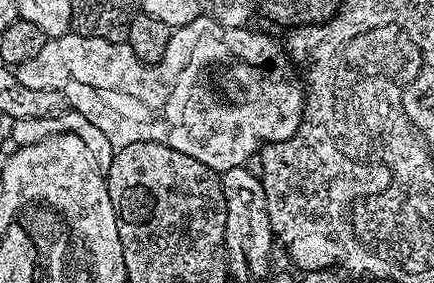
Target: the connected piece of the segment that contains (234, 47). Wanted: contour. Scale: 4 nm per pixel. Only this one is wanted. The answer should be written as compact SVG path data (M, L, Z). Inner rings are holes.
M209 16L197 18L177 27L170 35L164 56L158 62L149 64L141 62L132 52L132 48L126 44L107 44L104 40L87 40L86 37L71 32L46 41L44 48L40 48L37 56L32 56L32 60L24 60L24 64L17 66L16 73L20 84L24 84L24 88L60 92L66 98L67 107L80 112L80 116L92 120L92 124L96 124L96 128L100 128L100 132L104 132L104 136L112 140L115 148L137 142L164 144L168 148L176 148L176 152L184 152L184 156L192 156L200 160L200 164L208 164L208 168L221 172L228 168L247 165L251 161L249 158L253 154L255 157L263 144L283 142L291 138L302 127L302 113L306 110L306 91L299 79L297 82L296 79L290 78L292 63L283 43L279 39L277 42L276 39L269 38L266 34L257 34L256 31L250 29L241 26L222 26L216 19Z

